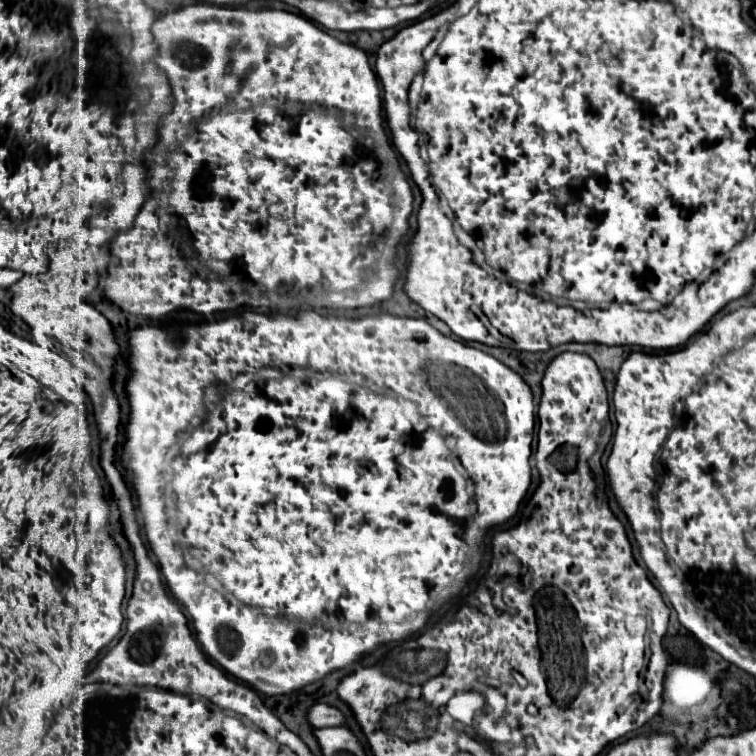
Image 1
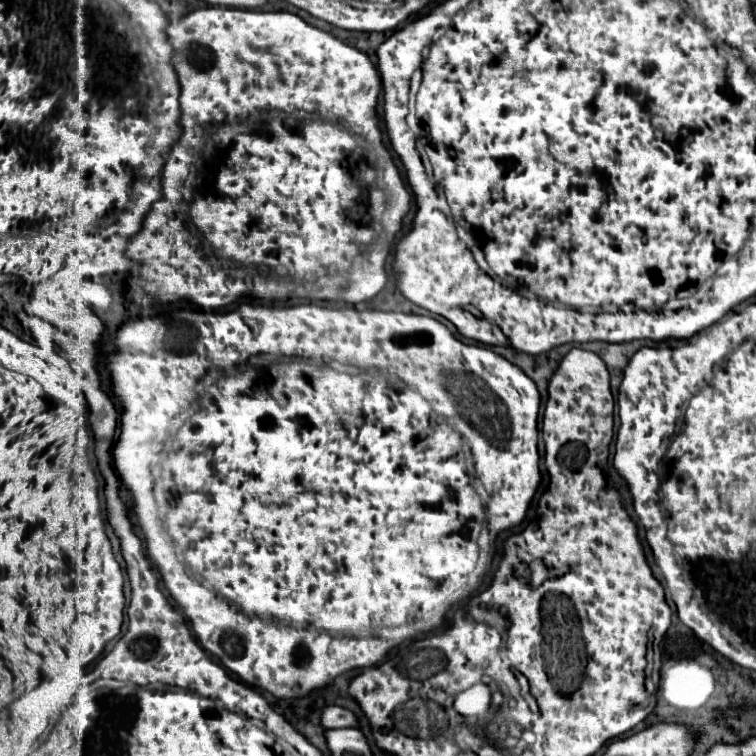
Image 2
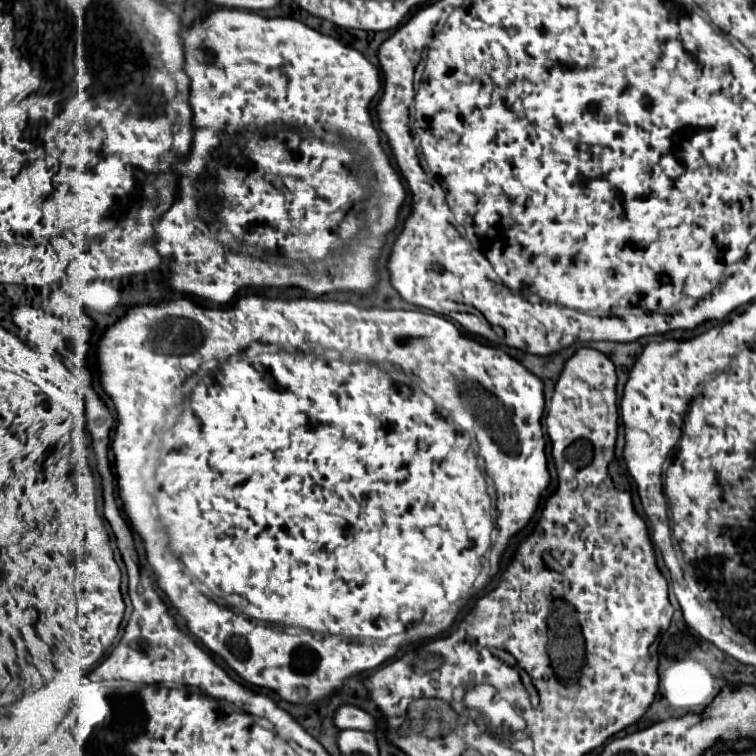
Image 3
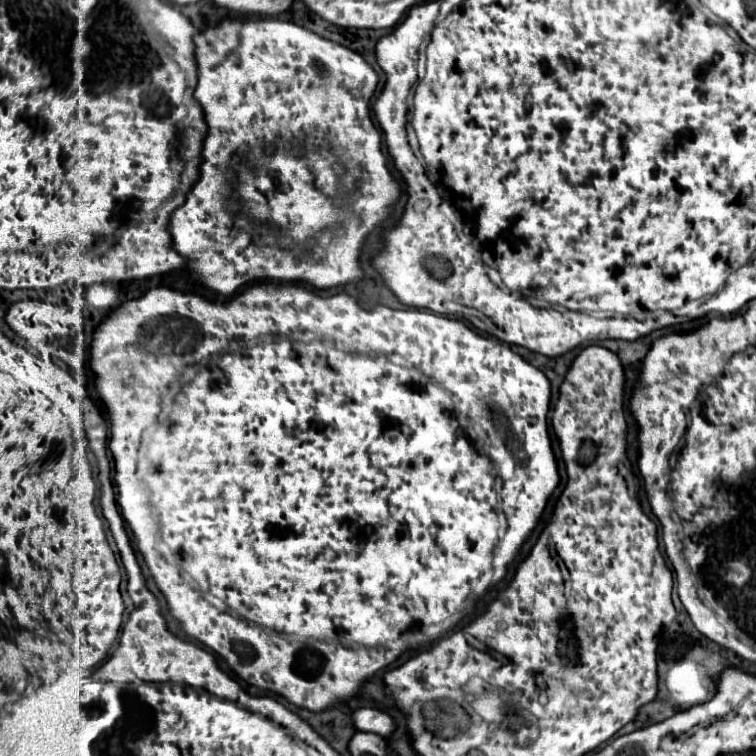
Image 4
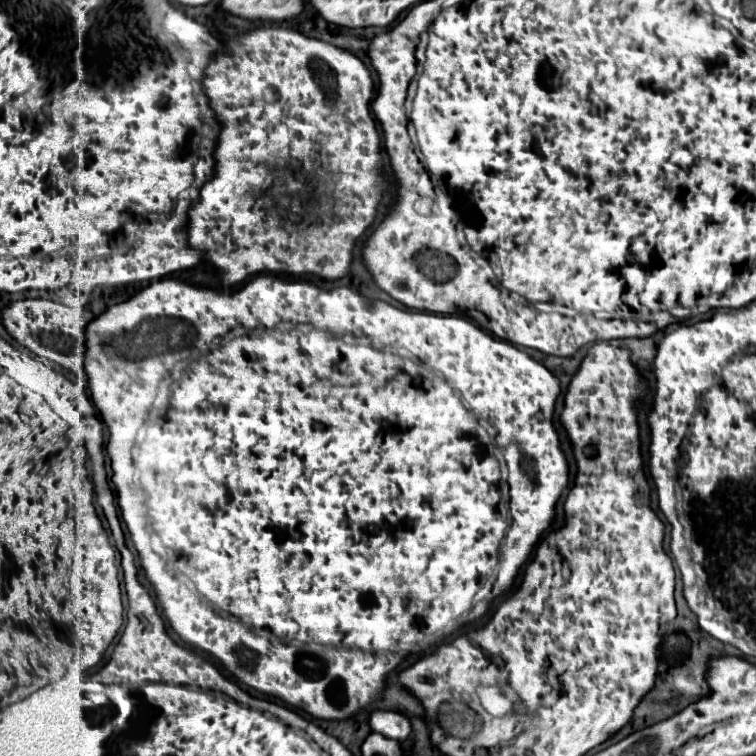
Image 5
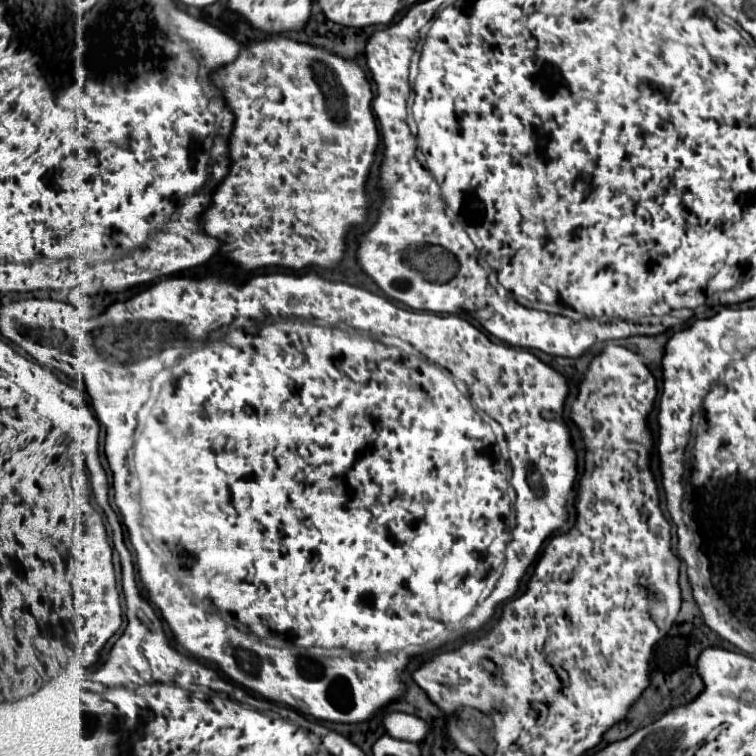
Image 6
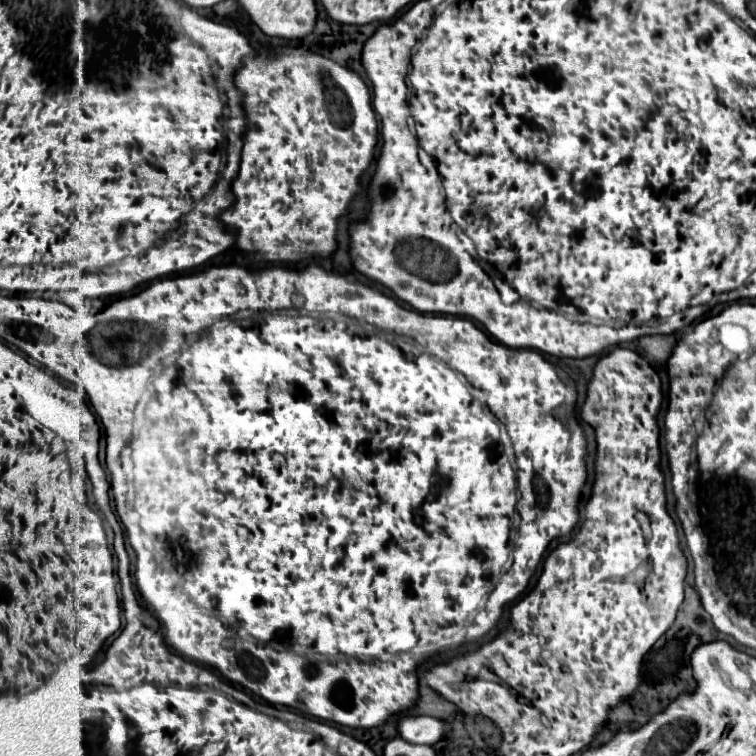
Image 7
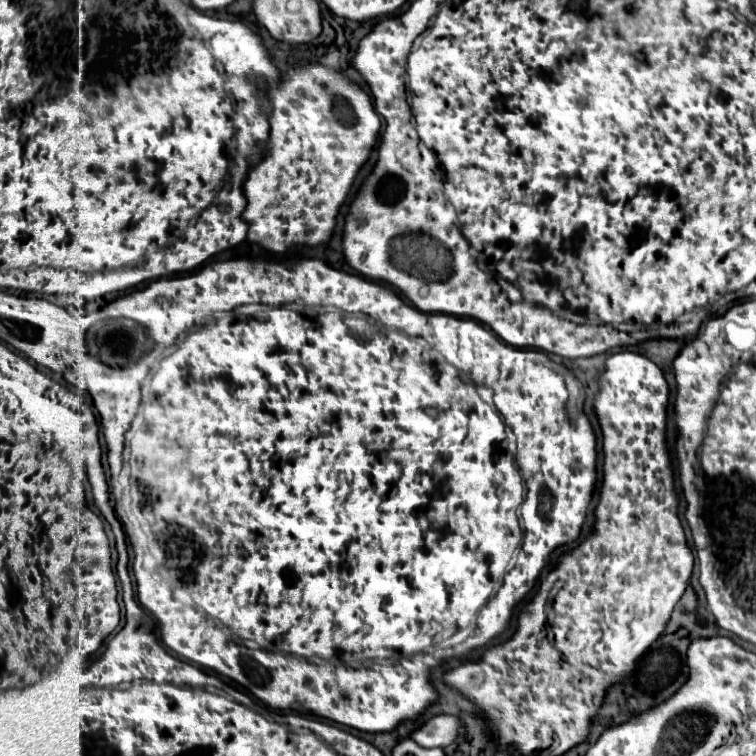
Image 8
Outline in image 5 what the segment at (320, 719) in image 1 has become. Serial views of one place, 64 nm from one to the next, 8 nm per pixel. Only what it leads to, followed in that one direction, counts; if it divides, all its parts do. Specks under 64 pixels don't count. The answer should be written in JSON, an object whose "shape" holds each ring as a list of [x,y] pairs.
{"shape":[[[372,710],[368,714],[368,726],[372,732],[378,732],[392,740],[406,740],[412,732],[410,720],[398,712],[384,712],[384,710]]]}

